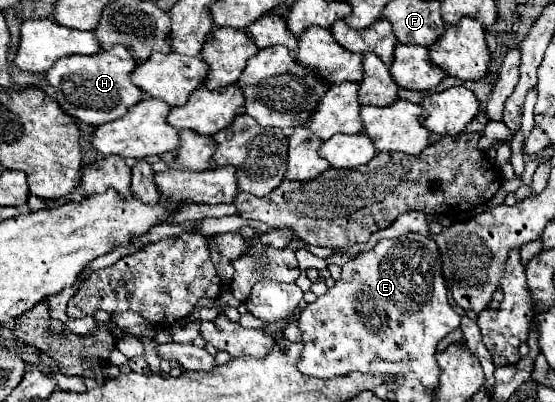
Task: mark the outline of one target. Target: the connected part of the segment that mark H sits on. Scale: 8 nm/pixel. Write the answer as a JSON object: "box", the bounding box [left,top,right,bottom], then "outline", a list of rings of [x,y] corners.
{"box":[45,46,147,124],"outline":[[[113,46],[111,50],[101,50],[91,56],[67,56],[59,58],[47,72],[45,78],[55,90],[55,100],[67,112],[69,116],[91,124],[107,124],[117,118],[121,118],[129,106],[137,104],[139,100],[147,98],[139,88],[135,88],[129,80],[131,70],[135,70],[135,60],[129,52],[129,48],[123,46]]]}

